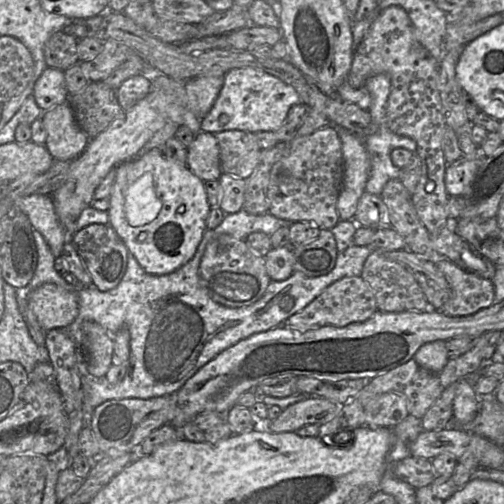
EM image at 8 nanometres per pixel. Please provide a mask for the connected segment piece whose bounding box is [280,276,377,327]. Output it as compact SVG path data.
M361 276L343 277L328 286L303 310L289 317L282 327L320 327L333 325L344 327L351 323L363 322L377 311L376 299L368 283Z

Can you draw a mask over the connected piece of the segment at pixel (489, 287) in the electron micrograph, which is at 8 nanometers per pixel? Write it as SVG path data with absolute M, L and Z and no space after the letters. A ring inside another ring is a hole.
M447 258L435 260L451 288L451 296L438 310L447 316L467 316L494 303L494 285L491 279L462 269Z

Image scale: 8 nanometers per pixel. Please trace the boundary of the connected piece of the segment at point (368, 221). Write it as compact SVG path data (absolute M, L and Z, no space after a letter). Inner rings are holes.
M367 191L359 199L355 222L359 227L392 228L389 211L381 195L371 194Z

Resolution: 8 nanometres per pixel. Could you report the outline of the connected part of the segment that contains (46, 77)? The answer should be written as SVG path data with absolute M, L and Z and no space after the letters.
M46 67L36 81L32 95L42 111L68 102L70 96L66 88L64 71Z

